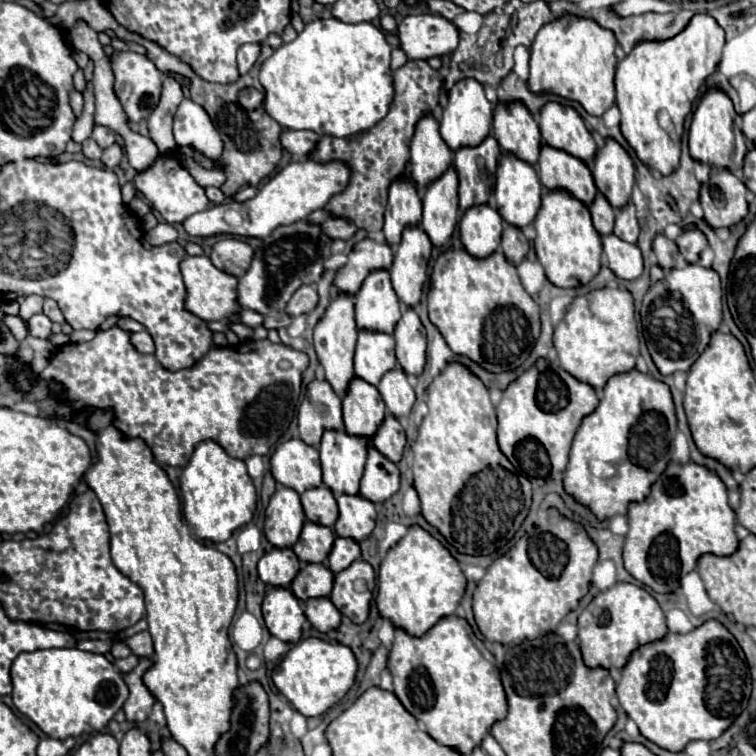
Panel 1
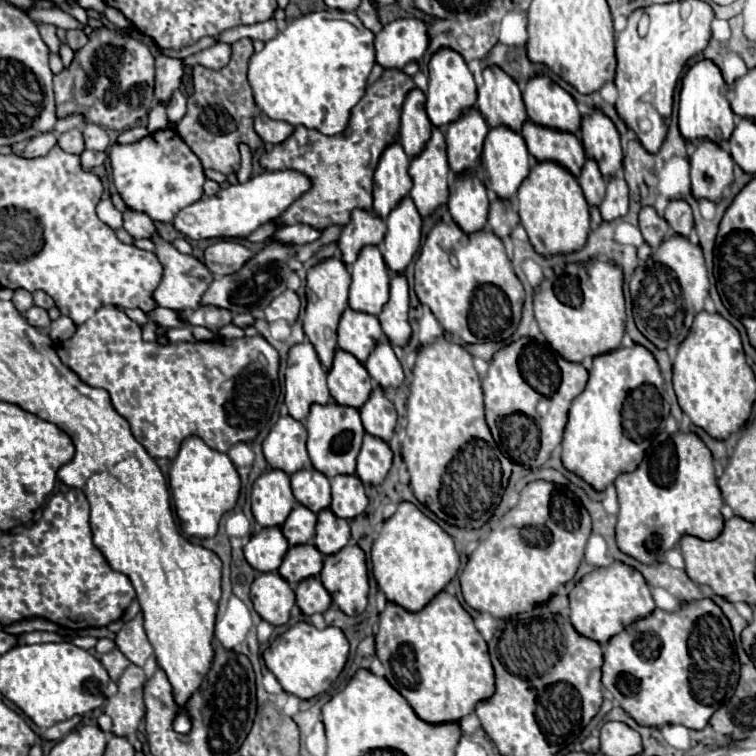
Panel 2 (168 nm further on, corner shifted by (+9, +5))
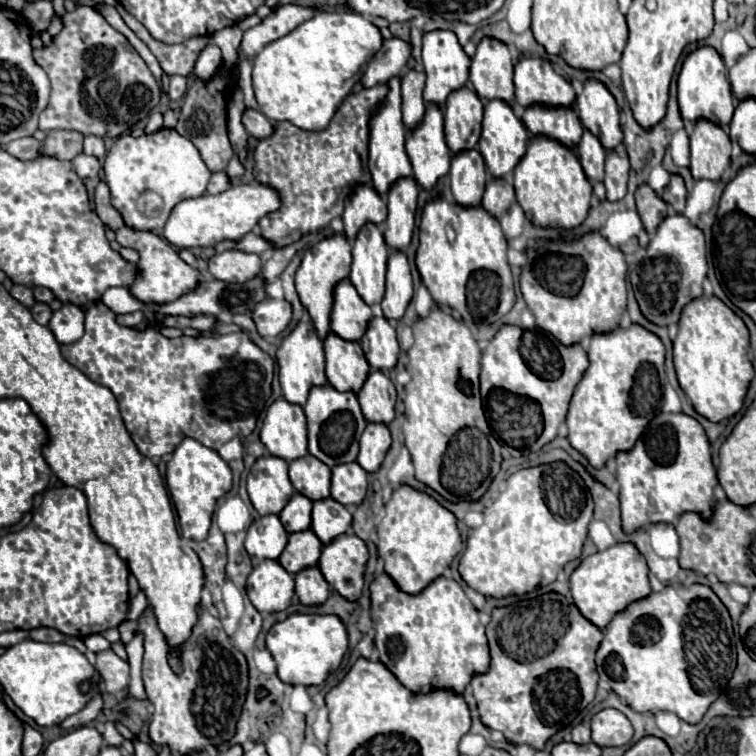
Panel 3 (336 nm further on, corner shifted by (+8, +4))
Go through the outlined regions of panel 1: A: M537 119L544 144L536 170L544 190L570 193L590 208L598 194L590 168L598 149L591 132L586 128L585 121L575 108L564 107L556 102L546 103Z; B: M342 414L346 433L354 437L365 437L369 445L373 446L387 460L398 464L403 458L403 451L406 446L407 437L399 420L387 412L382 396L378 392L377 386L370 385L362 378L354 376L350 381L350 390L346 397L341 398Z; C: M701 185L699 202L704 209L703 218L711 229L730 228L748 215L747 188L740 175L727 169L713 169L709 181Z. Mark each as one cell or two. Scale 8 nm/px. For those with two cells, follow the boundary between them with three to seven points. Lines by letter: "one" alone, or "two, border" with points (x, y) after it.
A: two, border (544, 144), (549, 144), (569, 152), (589, 167)
B: two, border (387, 412), (376, 432), (371, 437), (371, 444)
C: one

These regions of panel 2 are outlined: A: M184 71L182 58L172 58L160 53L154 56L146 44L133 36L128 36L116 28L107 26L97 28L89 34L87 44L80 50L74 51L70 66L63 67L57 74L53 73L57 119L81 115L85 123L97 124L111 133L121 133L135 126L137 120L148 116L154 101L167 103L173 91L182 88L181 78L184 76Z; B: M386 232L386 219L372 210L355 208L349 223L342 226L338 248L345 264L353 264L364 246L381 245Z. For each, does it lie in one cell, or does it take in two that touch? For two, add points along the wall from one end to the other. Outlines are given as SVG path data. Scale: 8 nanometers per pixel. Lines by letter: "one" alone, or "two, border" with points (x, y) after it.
A: two, border (154, 56), (153, 94), (156, 99)
B: one

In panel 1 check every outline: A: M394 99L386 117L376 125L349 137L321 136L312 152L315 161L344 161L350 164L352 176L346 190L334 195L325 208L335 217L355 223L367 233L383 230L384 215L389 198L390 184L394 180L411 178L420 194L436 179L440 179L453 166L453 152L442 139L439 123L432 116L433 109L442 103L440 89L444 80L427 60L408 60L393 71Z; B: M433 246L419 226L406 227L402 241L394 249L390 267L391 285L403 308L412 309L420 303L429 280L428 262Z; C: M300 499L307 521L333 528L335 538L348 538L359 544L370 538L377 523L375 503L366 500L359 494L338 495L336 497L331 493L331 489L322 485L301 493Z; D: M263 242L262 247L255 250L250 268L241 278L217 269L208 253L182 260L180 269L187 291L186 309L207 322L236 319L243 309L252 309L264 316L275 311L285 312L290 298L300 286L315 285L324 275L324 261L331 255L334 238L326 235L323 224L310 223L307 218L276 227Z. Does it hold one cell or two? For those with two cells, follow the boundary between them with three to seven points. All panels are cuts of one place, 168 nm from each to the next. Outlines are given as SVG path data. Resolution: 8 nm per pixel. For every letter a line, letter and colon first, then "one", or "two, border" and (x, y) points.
A: two, border (430, 114), (426, 114), (414, 127), (409, 146), (408, 174), (410, 176)
B: one
C: two, border (336, 497), (338, 515), (332, 525), (333, 527)
D: two, border (239, 278), (236, 292), (237, 302), (243, 308)

